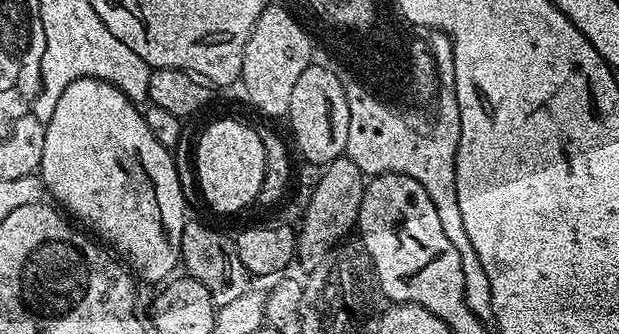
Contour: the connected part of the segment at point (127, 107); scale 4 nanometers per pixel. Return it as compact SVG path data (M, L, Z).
M78 78L74 82L70 82L70 86L66 86L66 90L62 90L62 98L58 98L58 106L54 106L54 114L46 122L46 146L42 146L42 162L40 163L38 175L44 180L47 195L49 197L53 196L51 199L73 221L81 220L81 222L76 222L83 225L93 237L103 241L117 257L127 261L131 271L139 279L141 276L144 280L160 280L159 282L164 282L177 271L175 268L178 268L181 263L180 239L186 223L186 215L184 216L184 188L180 185L180 172L176 169L172 156L173 153L166 146L162 146L162 142L158 142L158 138L154 138L154 134L150 131L150 126L146 126L143 111L137 105L132 104L130 98L126 98L126 94L122 94L122 90L118 90L110 82L99 80L98 78Z

